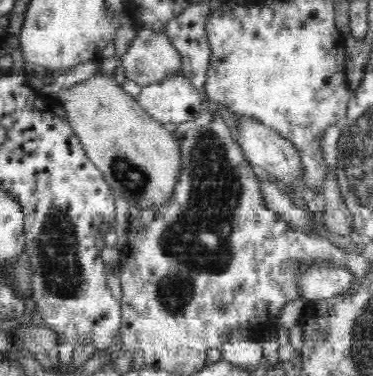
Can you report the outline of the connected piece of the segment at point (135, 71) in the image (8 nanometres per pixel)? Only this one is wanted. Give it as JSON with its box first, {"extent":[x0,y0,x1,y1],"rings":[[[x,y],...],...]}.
{"extent":[121,27,182,86],"rings":[[[144,27],[121,57],[126,79],[140,86],[182,76],[182,58],[166,34]]]}

